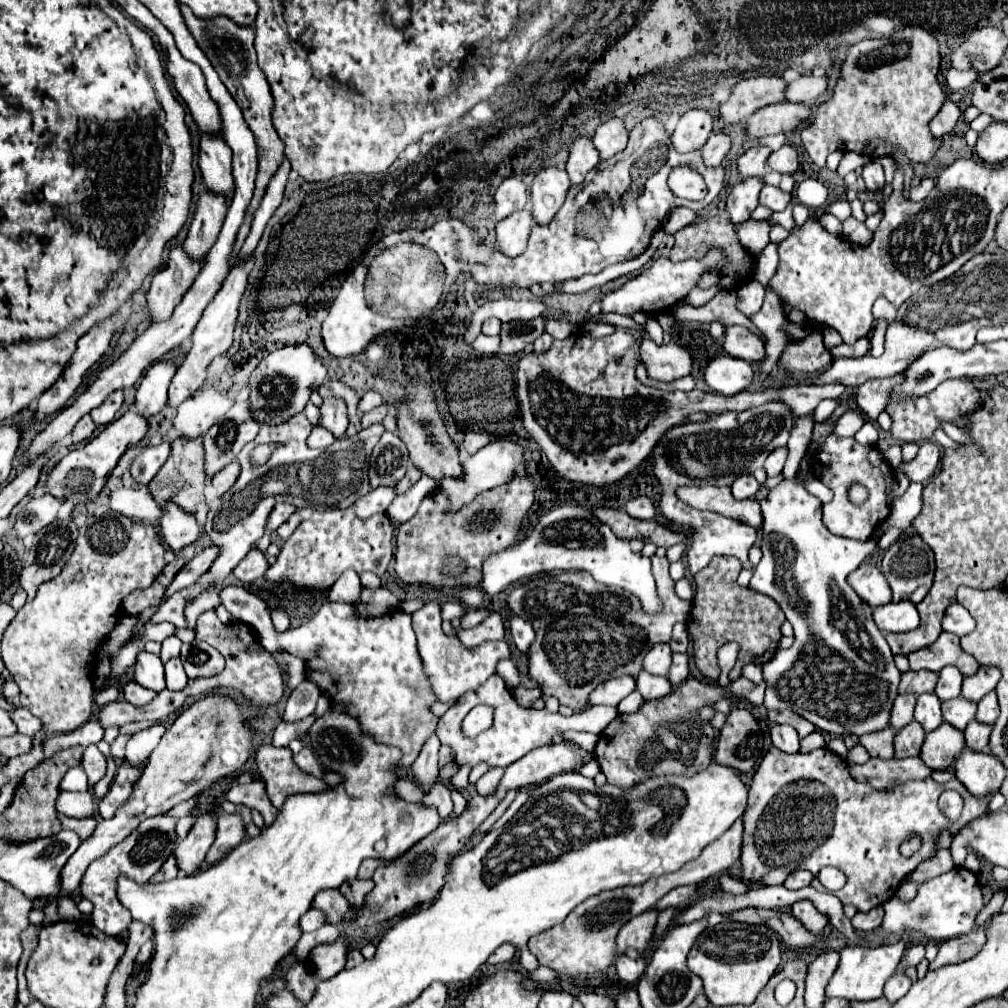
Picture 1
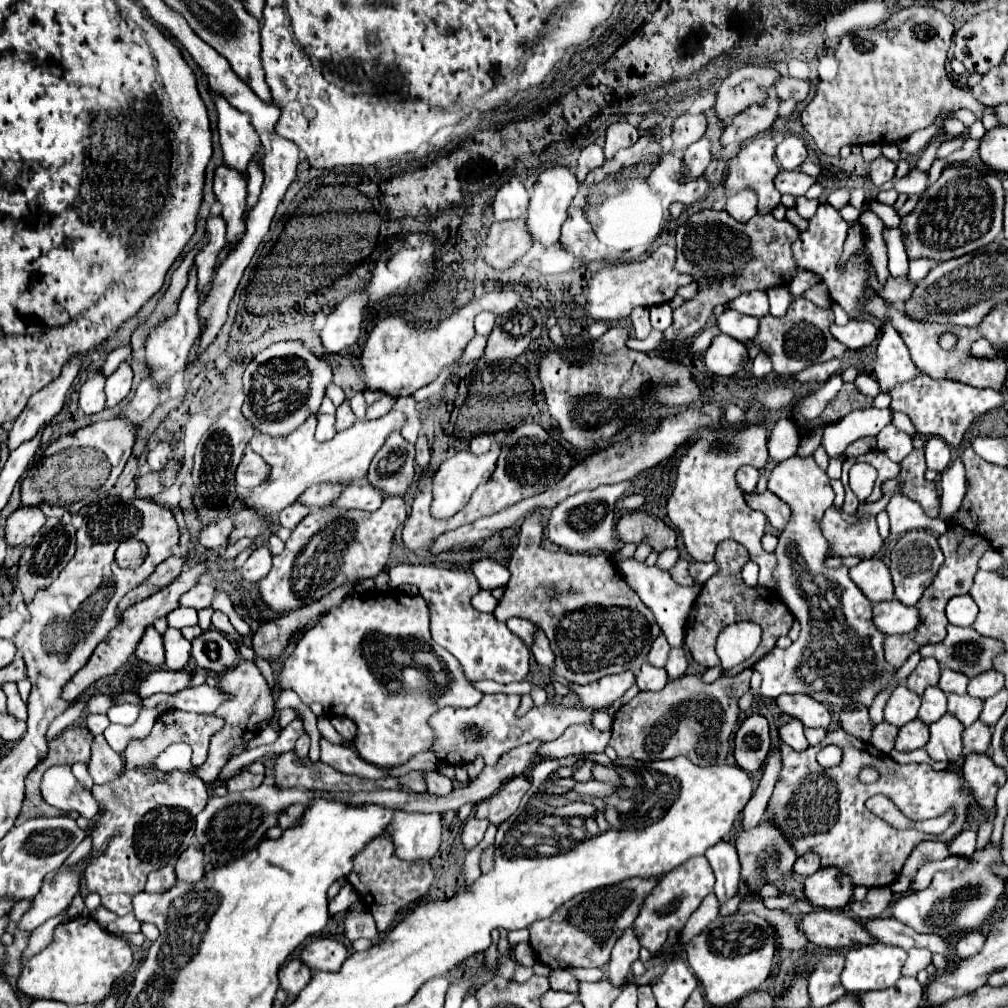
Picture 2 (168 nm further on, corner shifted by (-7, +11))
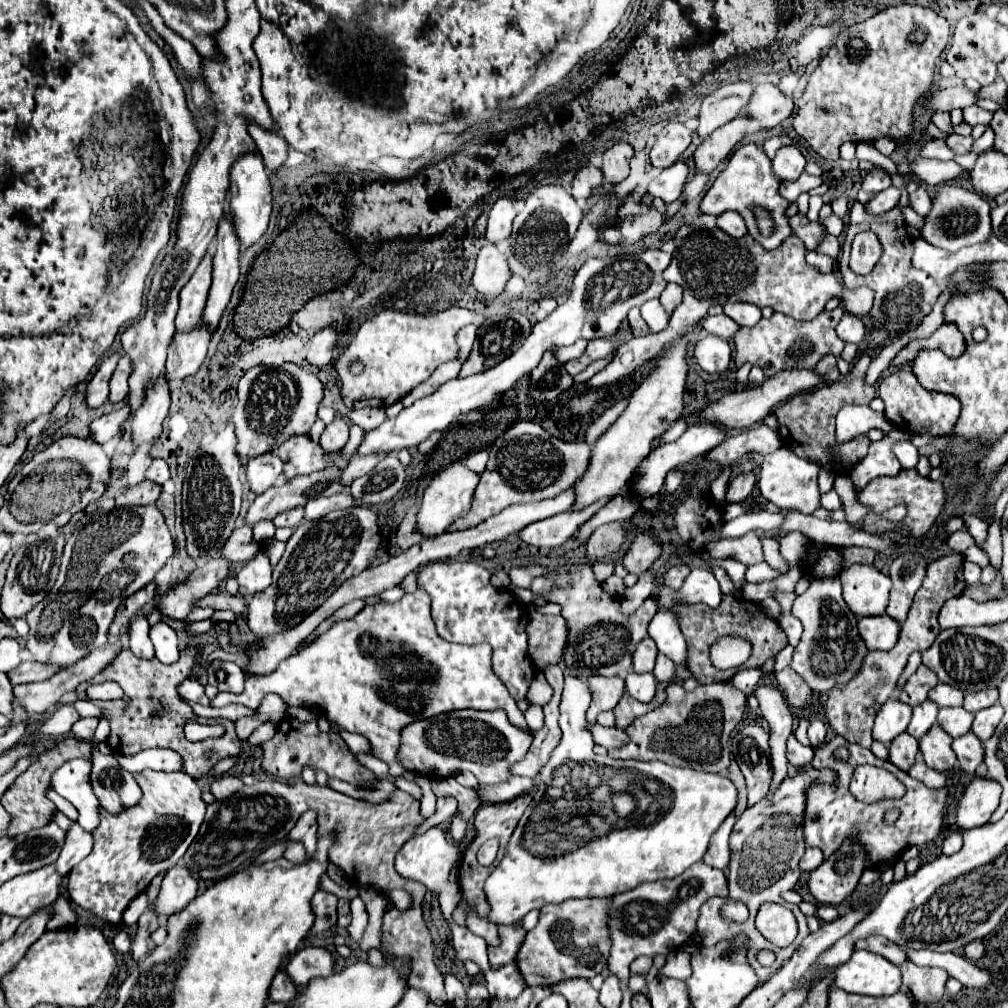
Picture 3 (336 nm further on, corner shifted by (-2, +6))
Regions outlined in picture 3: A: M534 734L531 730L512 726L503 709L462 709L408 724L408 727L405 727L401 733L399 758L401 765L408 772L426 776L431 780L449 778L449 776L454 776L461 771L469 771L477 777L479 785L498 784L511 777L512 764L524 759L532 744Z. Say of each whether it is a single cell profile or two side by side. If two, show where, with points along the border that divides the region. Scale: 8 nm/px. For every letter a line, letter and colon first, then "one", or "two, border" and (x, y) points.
A: one

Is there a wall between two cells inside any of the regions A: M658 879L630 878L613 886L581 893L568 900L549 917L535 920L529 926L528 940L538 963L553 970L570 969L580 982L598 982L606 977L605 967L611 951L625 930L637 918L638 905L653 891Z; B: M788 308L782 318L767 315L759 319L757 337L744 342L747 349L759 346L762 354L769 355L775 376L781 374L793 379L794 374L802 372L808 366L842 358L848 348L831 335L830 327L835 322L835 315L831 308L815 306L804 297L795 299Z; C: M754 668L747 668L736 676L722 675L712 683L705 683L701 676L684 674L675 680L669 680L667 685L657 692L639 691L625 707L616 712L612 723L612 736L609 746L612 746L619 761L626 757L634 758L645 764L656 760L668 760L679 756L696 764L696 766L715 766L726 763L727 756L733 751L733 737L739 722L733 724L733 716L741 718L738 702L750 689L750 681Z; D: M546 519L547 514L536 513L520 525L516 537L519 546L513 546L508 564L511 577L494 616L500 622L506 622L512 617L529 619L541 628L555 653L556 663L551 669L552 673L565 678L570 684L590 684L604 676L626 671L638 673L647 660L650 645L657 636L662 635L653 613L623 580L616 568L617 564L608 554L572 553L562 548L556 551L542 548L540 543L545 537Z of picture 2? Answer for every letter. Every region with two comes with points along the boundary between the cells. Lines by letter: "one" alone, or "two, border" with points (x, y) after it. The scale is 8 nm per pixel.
A: two, border (570, 969), (572, 967), (604, 969)
B: one
C: one
D: one

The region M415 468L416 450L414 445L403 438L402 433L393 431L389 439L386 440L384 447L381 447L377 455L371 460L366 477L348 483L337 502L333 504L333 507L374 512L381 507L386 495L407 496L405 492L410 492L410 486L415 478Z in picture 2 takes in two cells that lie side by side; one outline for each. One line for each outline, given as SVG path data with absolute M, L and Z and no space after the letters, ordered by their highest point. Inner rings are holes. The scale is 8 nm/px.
M394 432L371 460L366 481L384 495L407 496L415 478L416 450L413 444Z
M360 478L348 483L333 507L374 512L381 507L383 499L386 499L384 493L377 491L365 478Z

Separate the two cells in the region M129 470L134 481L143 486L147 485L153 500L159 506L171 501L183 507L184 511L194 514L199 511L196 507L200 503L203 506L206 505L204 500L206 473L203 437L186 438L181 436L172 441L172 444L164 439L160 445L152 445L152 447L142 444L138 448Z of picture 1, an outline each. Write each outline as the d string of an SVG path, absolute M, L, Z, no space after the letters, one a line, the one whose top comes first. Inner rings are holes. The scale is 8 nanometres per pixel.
M181 436L172 441L170 458L164 463L164 466L161 467L161 470L154 477L153 482L147 487L154 498L153 500L159 506L163 506L163 503L171 501L183 507L184 511L194 514L199 511L196 507L200 503L203 506L206 505L204 500L205 480L203 437L186 438Z
M166 439L160 445L152 447L146 444L140 445L129 469L132 479L140 485L148 486L170 458L170 453L171 444Z

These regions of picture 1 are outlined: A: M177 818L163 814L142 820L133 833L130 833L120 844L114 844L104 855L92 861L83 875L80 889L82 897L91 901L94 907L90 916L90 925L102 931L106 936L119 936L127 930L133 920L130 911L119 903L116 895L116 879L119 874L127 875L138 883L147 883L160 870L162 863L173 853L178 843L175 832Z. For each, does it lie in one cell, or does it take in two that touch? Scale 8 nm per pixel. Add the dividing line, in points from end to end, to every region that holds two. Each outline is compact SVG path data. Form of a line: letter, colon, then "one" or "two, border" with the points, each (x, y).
A: one

